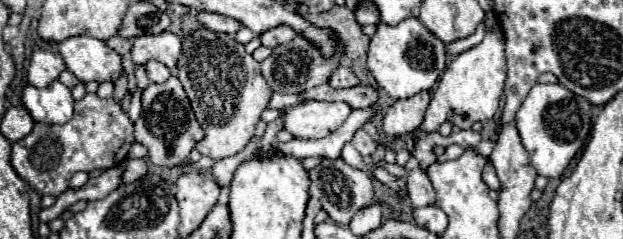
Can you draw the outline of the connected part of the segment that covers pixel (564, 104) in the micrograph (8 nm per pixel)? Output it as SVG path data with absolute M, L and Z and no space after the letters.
M535 84L517 112L517 130L537 174L559 178L591 130L591 104L561 84Z

